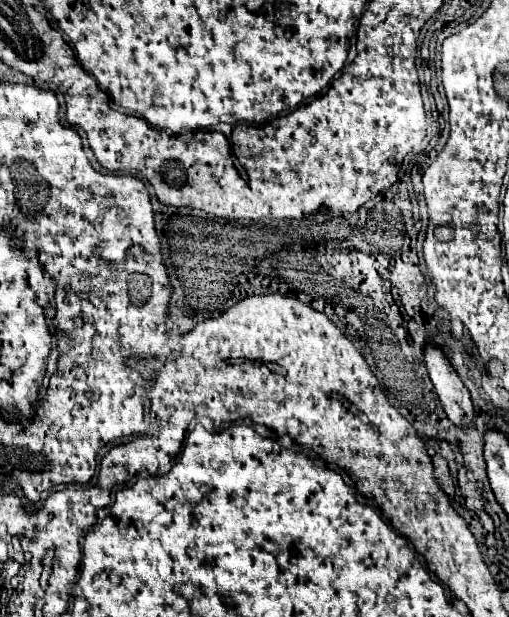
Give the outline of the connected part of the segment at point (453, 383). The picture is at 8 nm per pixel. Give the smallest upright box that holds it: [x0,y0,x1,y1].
[424,343,476,431]

